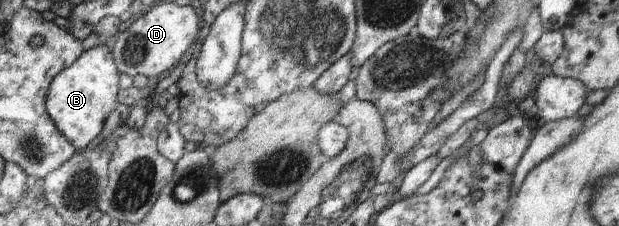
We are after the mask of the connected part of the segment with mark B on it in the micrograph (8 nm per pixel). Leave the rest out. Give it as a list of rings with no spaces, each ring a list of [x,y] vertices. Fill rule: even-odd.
[[[109,45],[95,46],[84,51],[72,66],[52,79],[45,104],[46,112],[72,146],[86,149],[102,132],[105,120],[119,104],[116,100],[118,90],[119,72]]]

